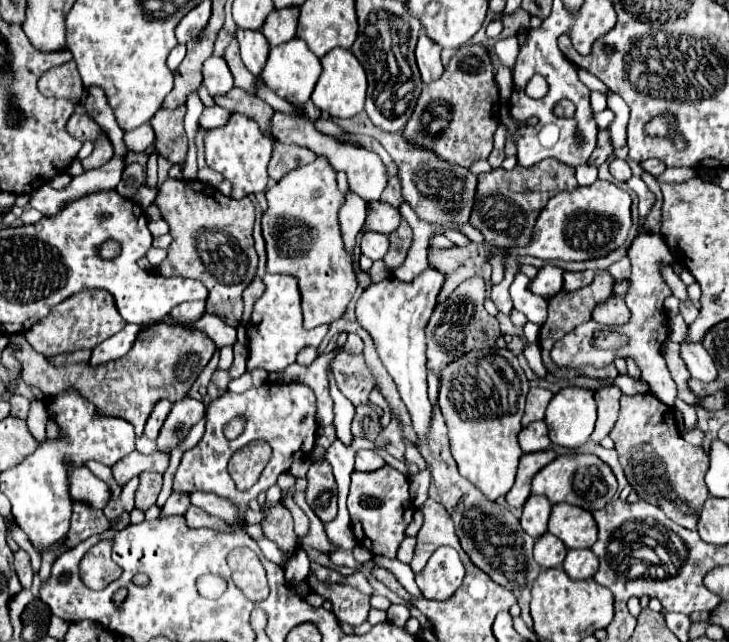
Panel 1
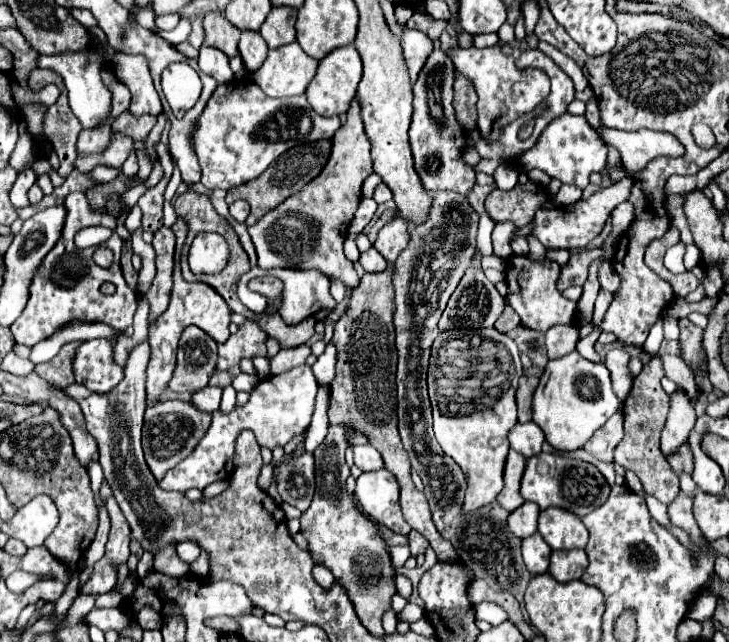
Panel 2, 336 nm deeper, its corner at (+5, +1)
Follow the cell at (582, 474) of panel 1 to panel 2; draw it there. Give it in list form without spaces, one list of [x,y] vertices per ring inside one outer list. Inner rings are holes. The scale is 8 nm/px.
[[[541,452],[537,456],[531,456],[527,460],[527,466],[521,478],[521,496],[525,500],[535,502],[541,510],[557,506],[577,514],[579,518],[599,508],[607,500],[609,492],[611,492],[609,484],[605,482],[603,474],[593,464],[575,460],[569,456],[559,456],[559,454]]]

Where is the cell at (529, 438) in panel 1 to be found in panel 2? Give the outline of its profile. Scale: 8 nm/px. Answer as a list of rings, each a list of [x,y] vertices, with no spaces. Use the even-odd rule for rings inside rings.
[[[535,422],[517,424],[509,432],[509,442],[511,442],[513,450],[523,454],[525,458],[531,458],[541,452],[541,446],[545,442],[545,434],[539,426],[535,426]]]

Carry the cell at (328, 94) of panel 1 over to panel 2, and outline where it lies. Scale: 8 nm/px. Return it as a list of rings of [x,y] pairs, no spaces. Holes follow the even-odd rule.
[[[341,46],[333,52],[329,52],[323,60],[319,60],[319,70],[311,84],[307,86],[307,102],[313,106],[313,110],[321,116],[337,116],[345,114],[351,106],[351,100],[355,98],[357,84],[361,80],[361,58],[357,54],[355,46]]]

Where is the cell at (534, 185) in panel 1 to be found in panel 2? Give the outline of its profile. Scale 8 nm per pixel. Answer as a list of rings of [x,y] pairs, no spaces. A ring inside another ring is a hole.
[[[529,182],[517,184],[509,192],[493,190],[485,200],[485,208],[495,222],[513,222],[517,226],[527,226],[545,200],[547,200],[545,188]]]

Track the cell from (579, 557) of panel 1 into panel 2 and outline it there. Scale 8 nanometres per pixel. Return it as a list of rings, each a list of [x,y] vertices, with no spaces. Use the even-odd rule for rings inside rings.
[[[555,550],[551,554],[551,566],[549,574],[557,582],[569,582],[579,580],[587,566],[587,554],[585,550]]]

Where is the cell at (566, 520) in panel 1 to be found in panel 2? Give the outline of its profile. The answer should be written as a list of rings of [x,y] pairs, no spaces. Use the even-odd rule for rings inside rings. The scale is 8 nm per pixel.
[[[549,508],[539,514],[539,534],[553,550],[585,548],[589,538],[585,524],[561,508]]]

